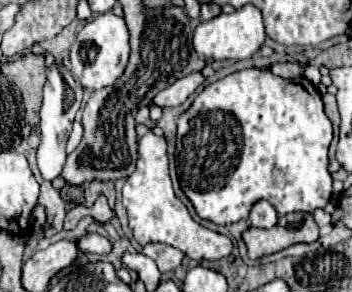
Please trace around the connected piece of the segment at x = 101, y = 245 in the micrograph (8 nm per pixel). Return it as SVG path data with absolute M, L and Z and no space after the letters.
M85 234L77 240L77 246L83 252L99 252L99 254L107 254L107 246L111 246L103 236L99 234Z

